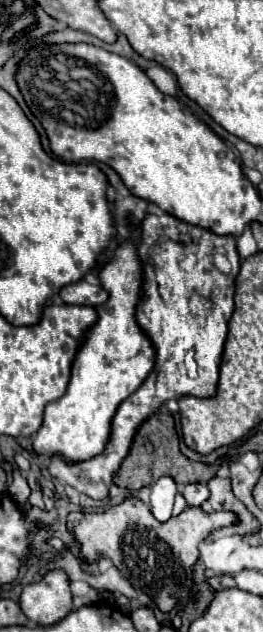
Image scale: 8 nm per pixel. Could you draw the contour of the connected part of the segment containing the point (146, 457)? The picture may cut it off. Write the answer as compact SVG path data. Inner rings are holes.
M161 409L159 413L155 413L155 417L147 419L133 441L131 453L127 455L127 459L123 461L119 473L115 475L115 485L125 487L129 491L137 491L141 487L147 487L151 483L155 483L159 477L171 477L175 479L177 485L189 485L189 483L207 483L215 477L215 467L211 465L201 465L201 463L193 463L189 461L181 449L179 449L179 433L175 429L175 421L169 415L167 409Z

